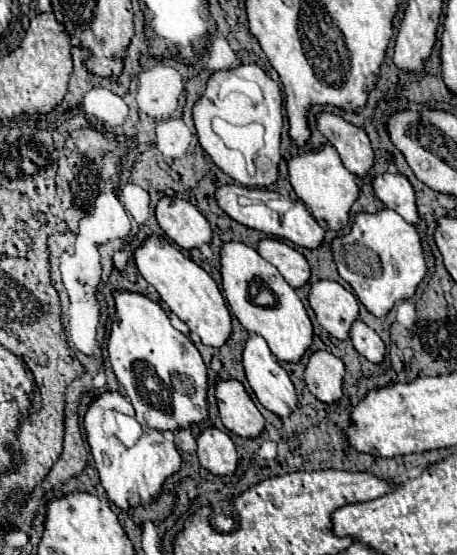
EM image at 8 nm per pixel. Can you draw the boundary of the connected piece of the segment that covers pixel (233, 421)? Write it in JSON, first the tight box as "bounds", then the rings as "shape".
{"bounds":[215,380,265,438],"shape":[[[219,380],[215,396],[221,420],[229,432],[241,438],[257,438],[265,430],[265,420],[241,382]]]}

